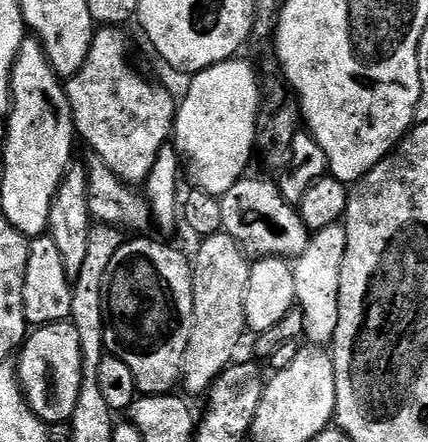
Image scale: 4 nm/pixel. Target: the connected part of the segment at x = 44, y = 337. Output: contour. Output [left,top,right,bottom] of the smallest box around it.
[17,319,82,426]

